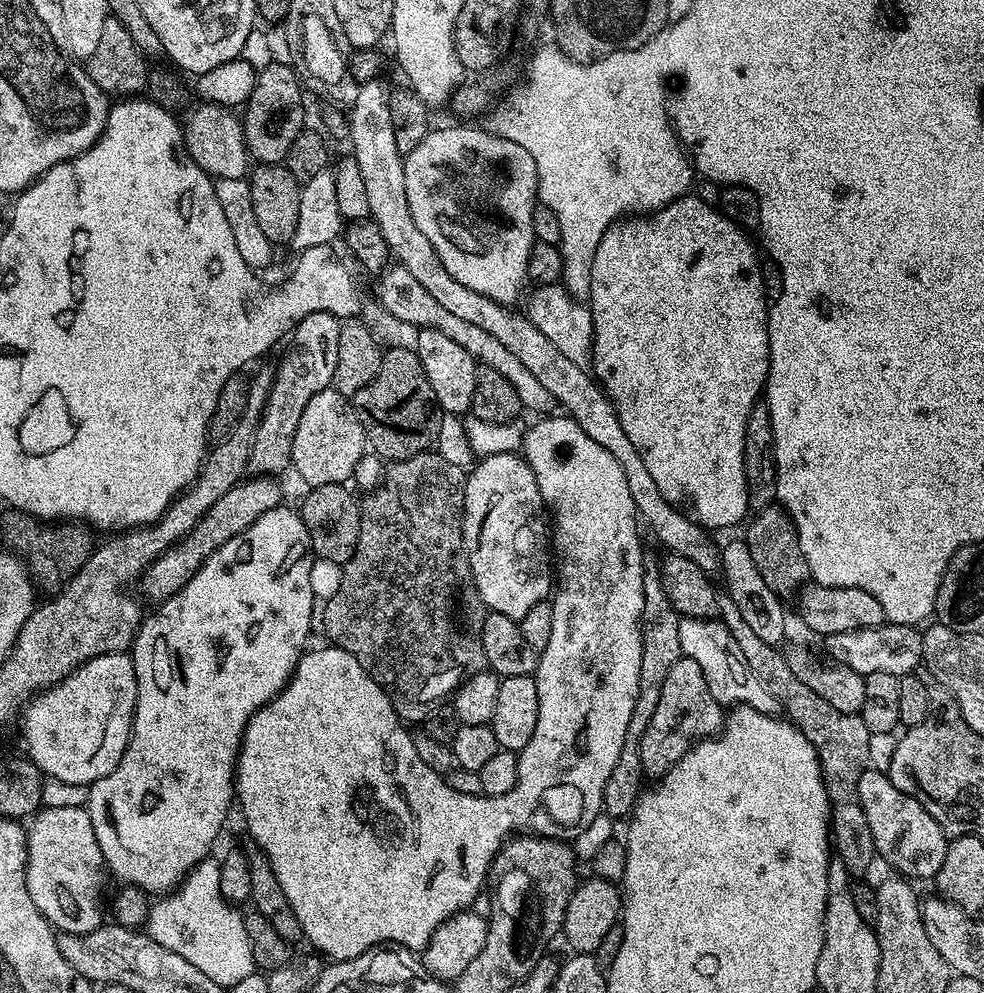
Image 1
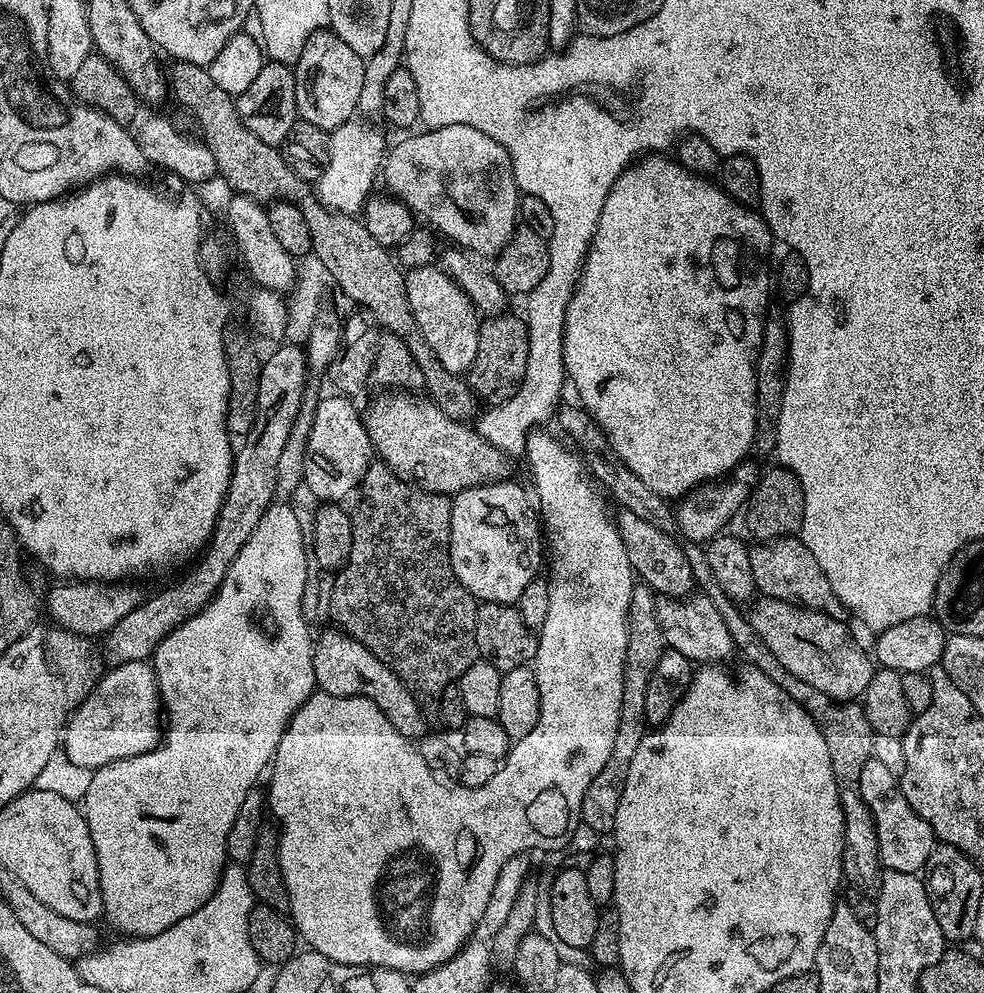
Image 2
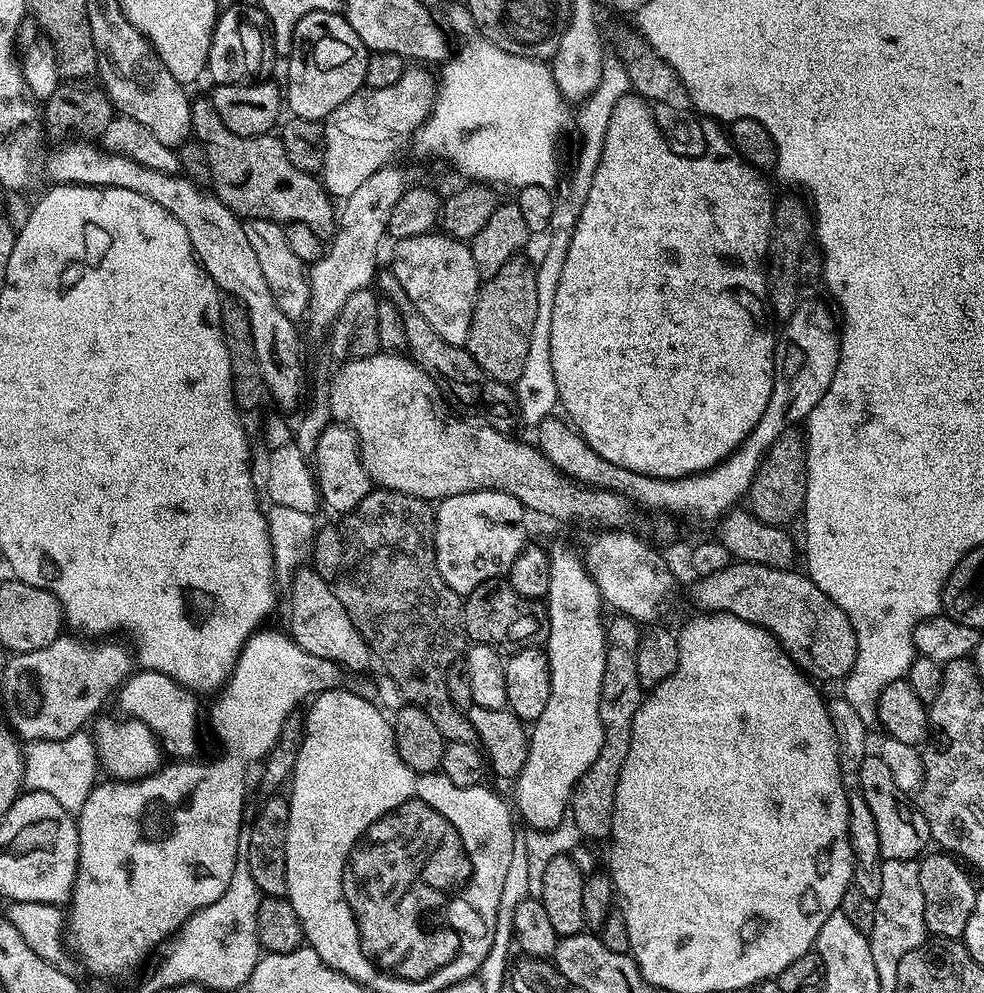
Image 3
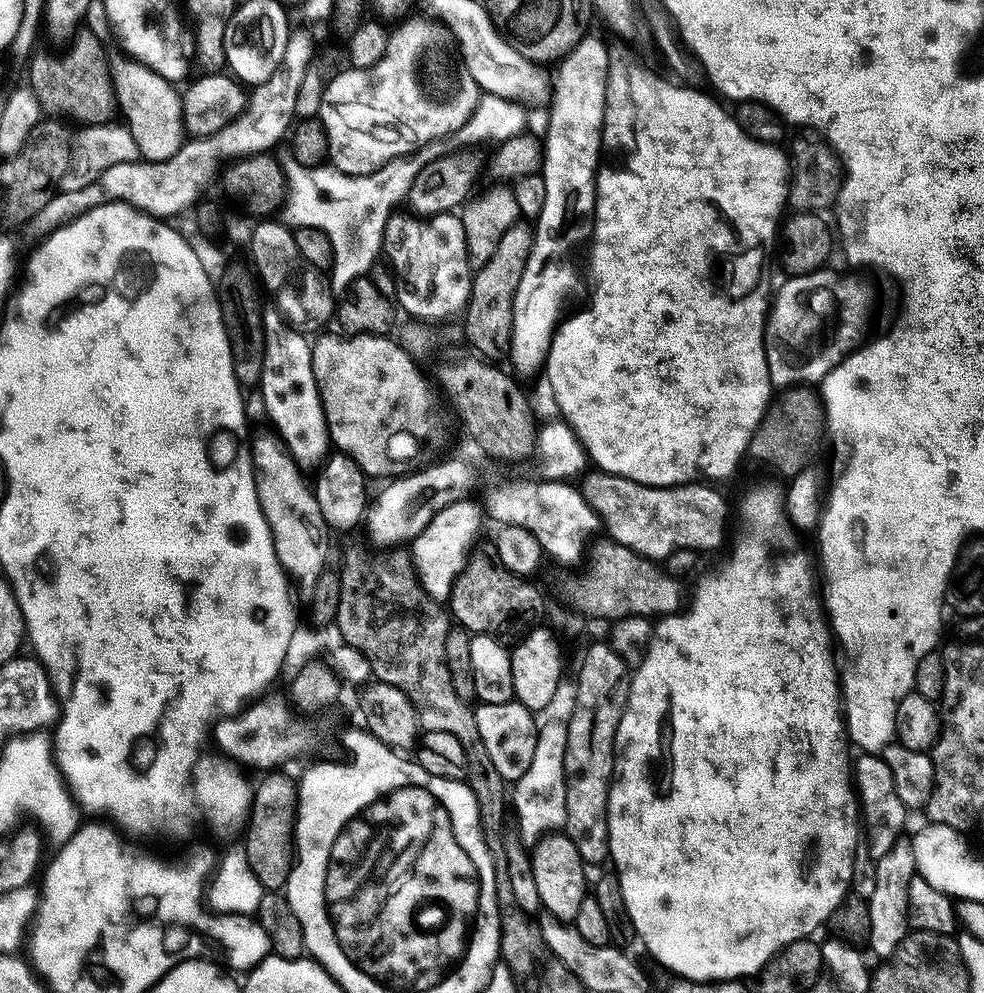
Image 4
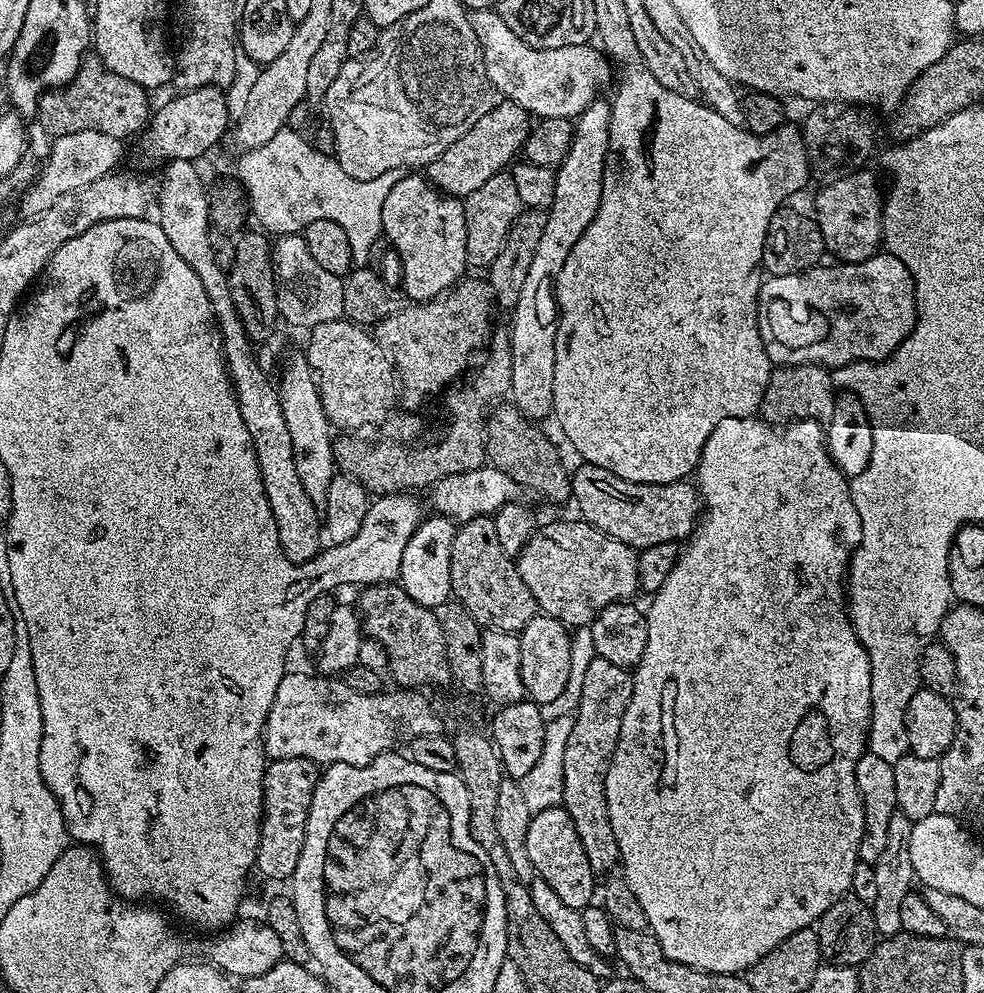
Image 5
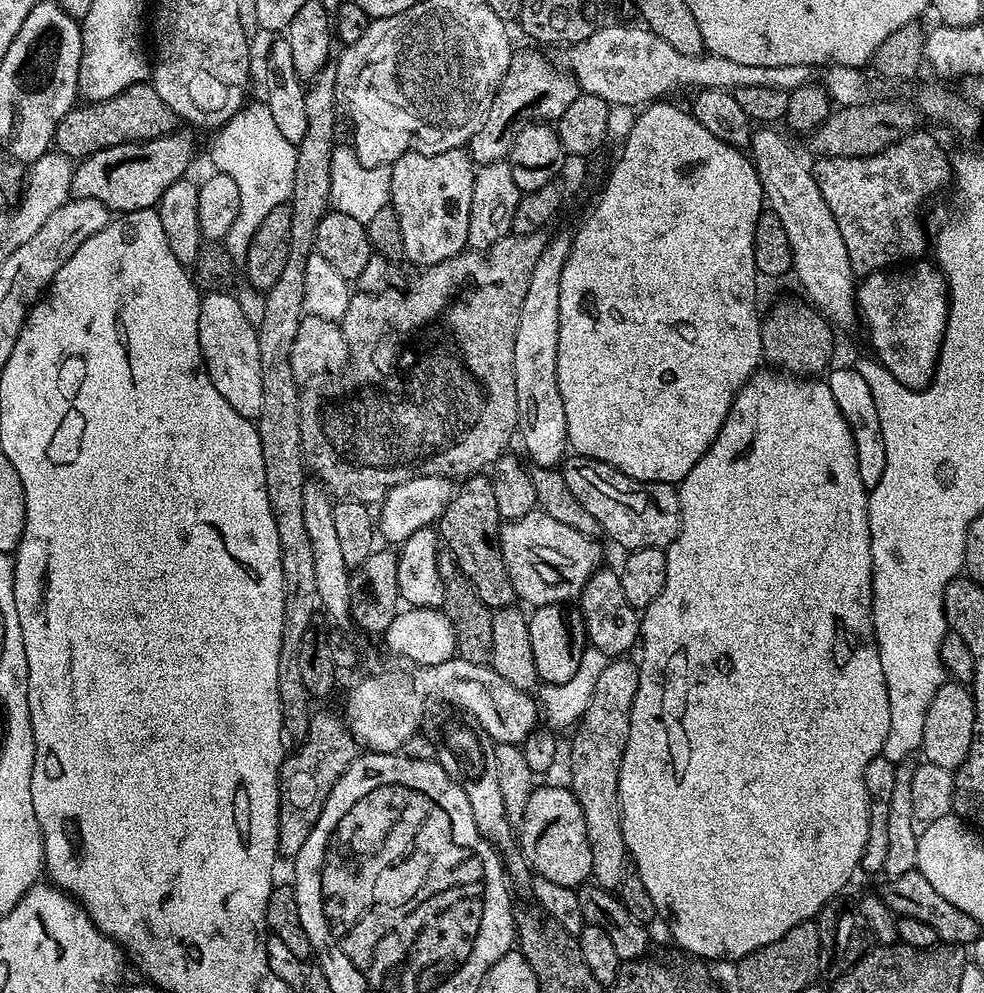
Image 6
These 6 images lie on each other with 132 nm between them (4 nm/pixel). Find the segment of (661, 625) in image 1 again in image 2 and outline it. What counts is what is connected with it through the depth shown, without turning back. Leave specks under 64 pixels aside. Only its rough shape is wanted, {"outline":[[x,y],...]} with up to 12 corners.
{"outline":[[633,587],[614,750],[580,818],[611,833],[646,731],[646,682],[664,653],[658,597]]}

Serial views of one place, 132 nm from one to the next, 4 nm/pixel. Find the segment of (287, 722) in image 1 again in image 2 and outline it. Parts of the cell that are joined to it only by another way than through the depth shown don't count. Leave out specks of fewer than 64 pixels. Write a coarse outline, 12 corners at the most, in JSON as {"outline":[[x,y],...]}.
{"outline":[[579,451],[552,555],[540,713],[486,786],[313,691],[266,784],[290,919],[428,972],[567,849],[614,750],[634,573]]}

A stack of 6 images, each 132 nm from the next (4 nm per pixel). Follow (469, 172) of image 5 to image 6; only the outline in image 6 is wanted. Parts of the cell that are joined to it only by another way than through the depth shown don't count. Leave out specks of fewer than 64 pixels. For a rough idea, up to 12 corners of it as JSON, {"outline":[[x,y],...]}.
{"outline":[[517,51],[467,151],[505,159],[529,121],[581,92],[542,53]]}

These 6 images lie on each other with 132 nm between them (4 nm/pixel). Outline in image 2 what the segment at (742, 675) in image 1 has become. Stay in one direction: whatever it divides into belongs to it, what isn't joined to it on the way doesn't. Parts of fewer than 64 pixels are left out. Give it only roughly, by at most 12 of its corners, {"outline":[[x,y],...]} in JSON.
{"outline":[[703,594],[656,601],[665,645],[700,666],[734,656]]}

